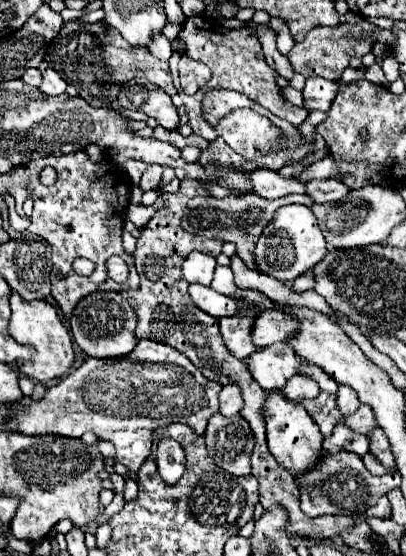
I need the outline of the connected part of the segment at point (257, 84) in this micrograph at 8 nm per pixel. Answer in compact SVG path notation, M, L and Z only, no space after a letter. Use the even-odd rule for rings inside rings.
M188 17L184 21L180 33L178 33L178 39L184 43L184 49L186 49L188 57L206 63L210 67L210 71L212 71L212 79L196 95L192 95L192 97L182 95L188 119L190 119L190 123L194 127L200 127L198 123L204 123L202 121L202 99L210 89L238 91L238 93L246 95L248 99L252 99L254 103L266 107L274 115L290 121L296 127L302 125L302 121L308 117L306 109L288 103L280 95L280 87L276 83L278 73L264 61L262 47L258 43L258 39L254 35L250 35L250 29L246 29L246 27L228 29L228 27L222 27L216 19L210 19L210 17Z

